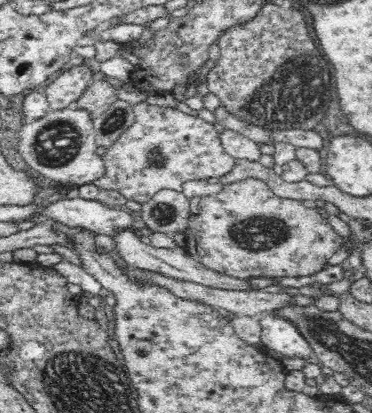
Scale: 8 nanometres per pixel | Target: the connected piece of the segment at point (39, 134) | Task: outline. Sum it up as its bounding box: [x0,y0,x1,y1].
[16,107,105,187]

